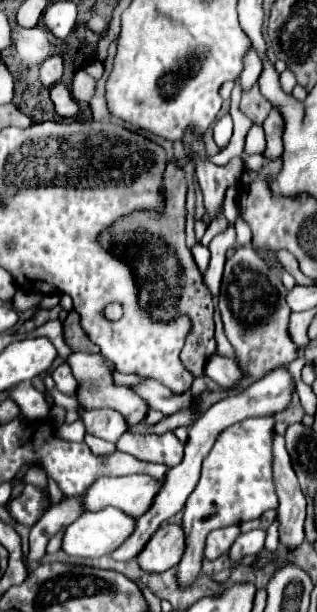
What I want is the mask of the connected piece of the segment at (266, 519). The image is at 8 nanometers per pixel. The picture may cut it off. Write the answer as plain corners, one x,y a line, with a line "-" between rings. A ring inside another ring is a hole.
266,510
260,518
256,518
256,520
252,520
252,522
248,522
248,524
244,524
244,526
240,526
240,530
242,532
248,532
248,530
254,530
254,528
262,528
262,530
266,530
272,522
274,522
274,518
276,518
276,510

